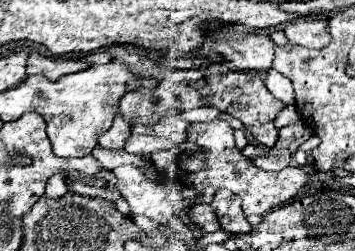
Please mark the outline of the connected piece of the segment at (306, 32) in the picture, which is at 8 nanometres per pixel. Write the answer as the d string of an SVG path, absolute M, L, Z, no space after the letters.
M295 19L285 25L285 37L289 43L319 49L329 43L329 35L325 31L327 21L325 19Z

